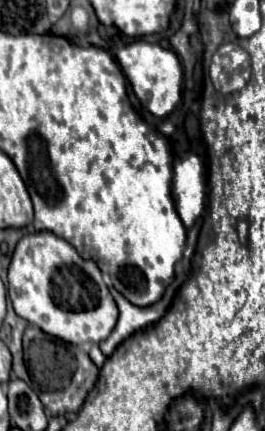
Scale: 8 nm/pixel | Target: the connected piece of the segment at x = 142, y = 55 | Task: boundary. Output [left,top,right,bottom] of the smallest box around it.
[115,41,183,117]

